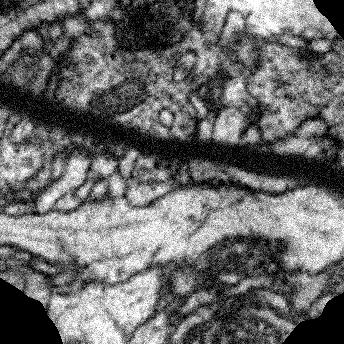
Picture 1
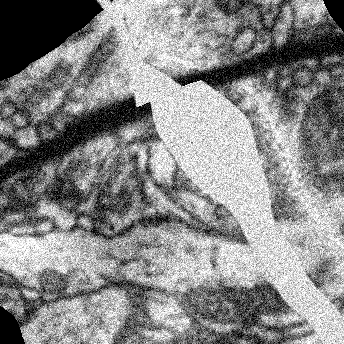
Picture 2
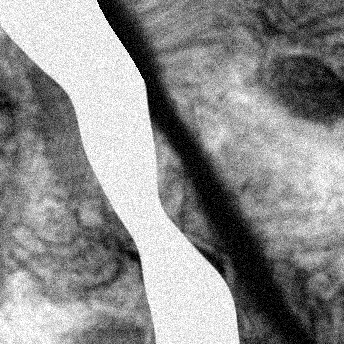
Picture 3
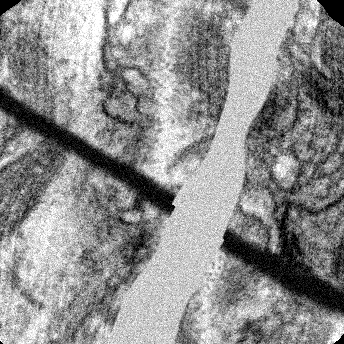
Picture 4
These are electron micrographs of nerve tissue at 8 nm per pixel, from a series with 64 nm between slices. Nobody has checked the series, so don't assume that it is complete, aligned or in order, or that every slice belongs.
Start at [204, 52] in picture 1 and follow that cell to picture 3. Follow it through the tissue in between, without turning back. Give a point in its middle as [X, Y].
[63, 157]

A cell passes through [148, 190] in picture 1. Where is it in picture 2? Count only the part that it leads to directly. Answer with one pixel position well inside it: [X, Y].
[113, 202]

